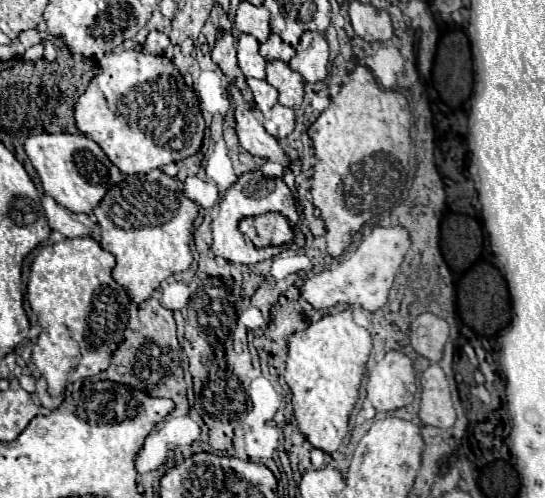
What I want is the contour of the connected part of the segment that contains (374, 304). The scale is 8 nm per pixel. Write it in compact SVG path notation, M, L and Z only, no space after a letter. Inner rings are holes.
M401 226L391 228L375 228L355 250L355 254L349 260L339 262L331 270L323 270L311 278L305 280L301 286L301 298L307 300L313 308L325 310L333 308L337 304L349 304L349 306L361 306L367 312L375 312L387 304L389 290L393 286L393 278L403 262L405 252L409 250L409 234Z

